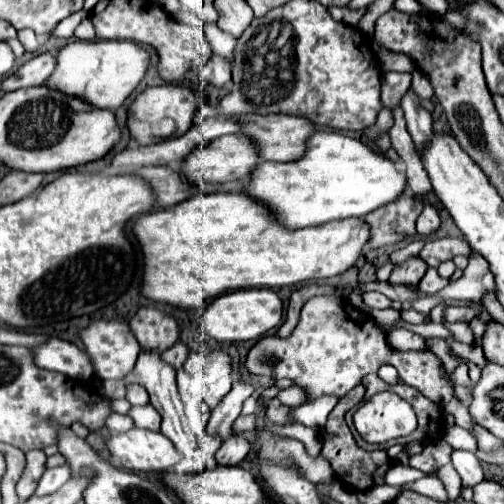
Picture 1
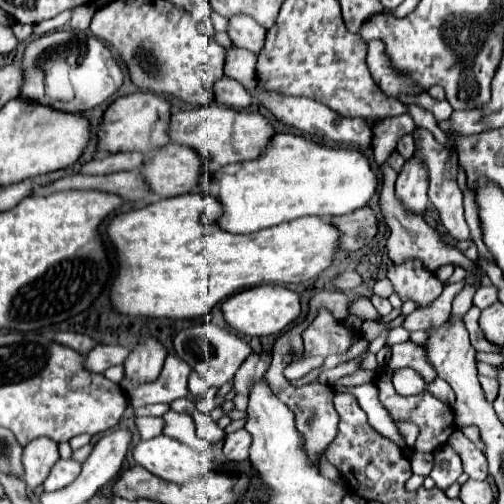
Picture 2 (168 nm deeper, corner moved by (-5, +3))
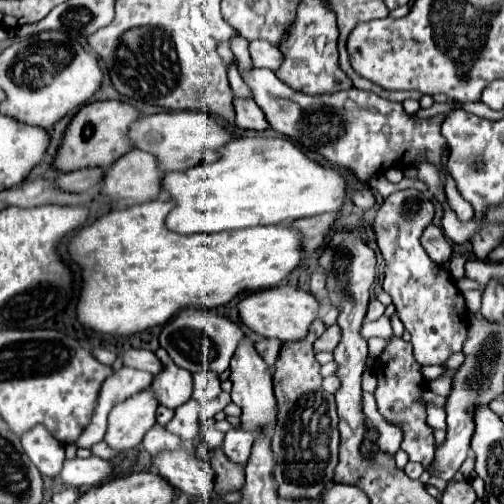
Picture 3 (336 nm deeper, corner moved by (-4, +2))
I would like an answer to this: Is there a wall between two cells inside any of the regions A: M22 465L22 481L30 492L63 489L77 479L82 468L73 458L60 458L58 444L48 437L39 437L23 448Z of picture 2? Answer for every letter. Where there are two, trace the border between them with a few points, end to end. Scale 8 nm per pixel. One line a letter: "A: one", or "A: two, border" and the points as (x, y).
A: two, border (60, 458), (53, 464), (48, 475), (41, 483), (41, 488)

